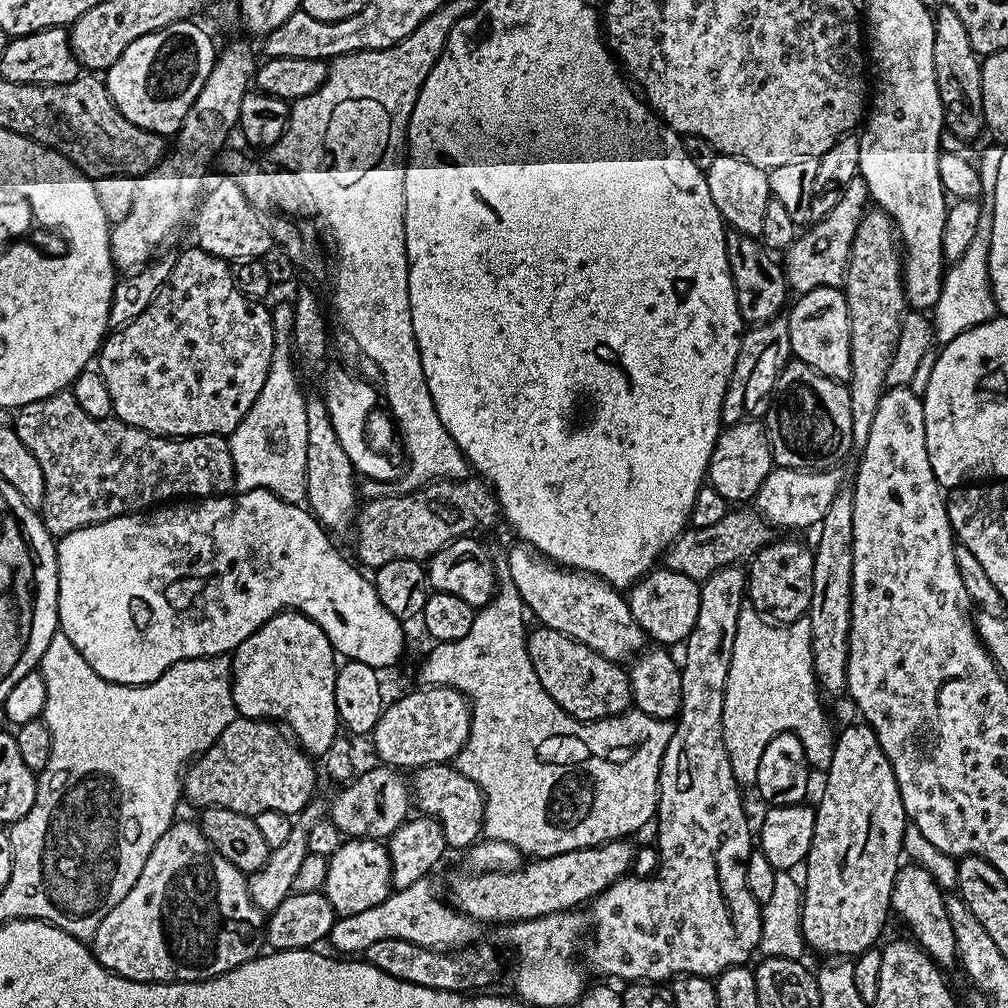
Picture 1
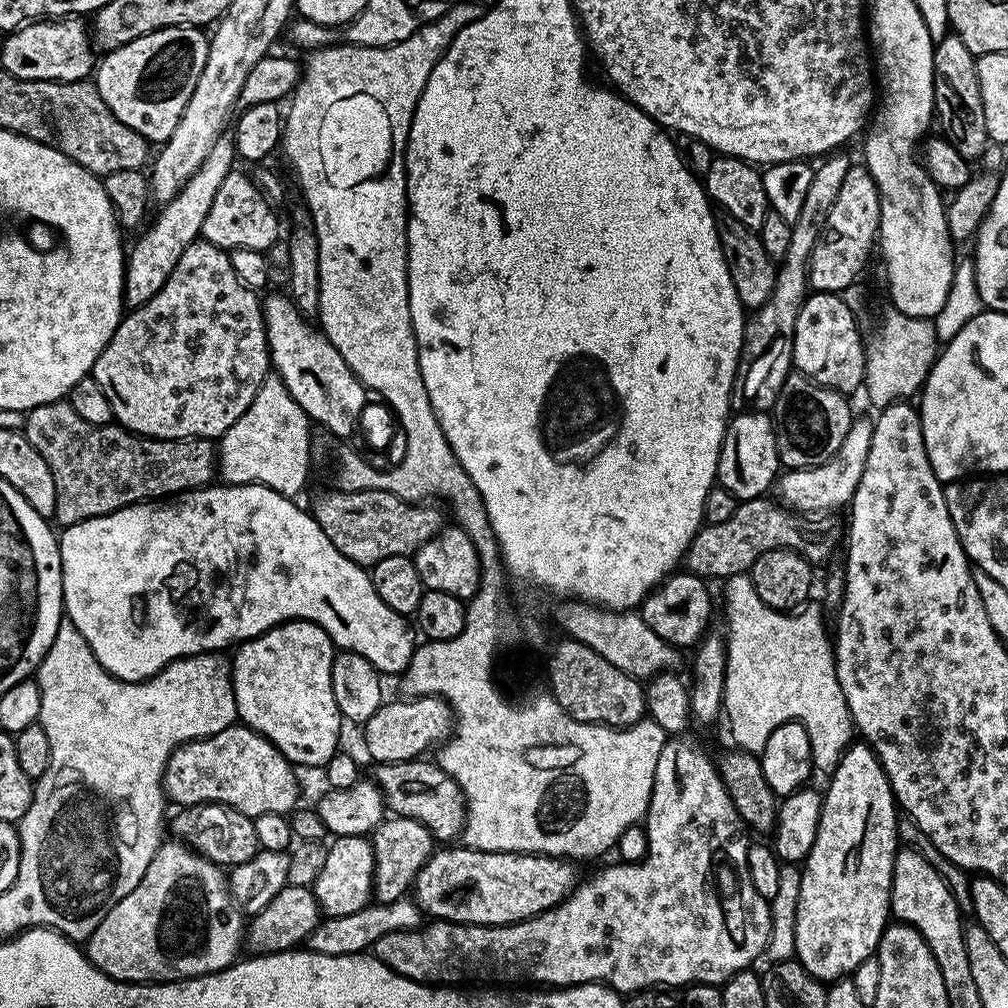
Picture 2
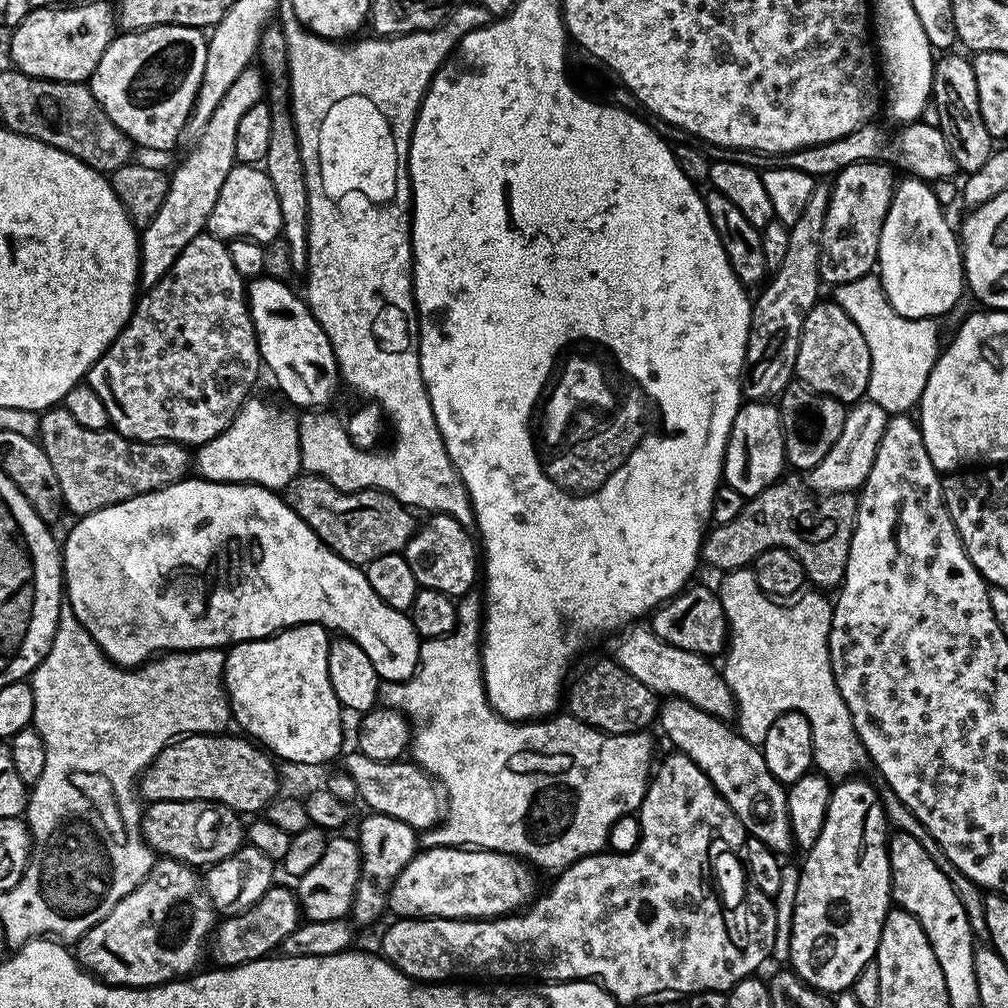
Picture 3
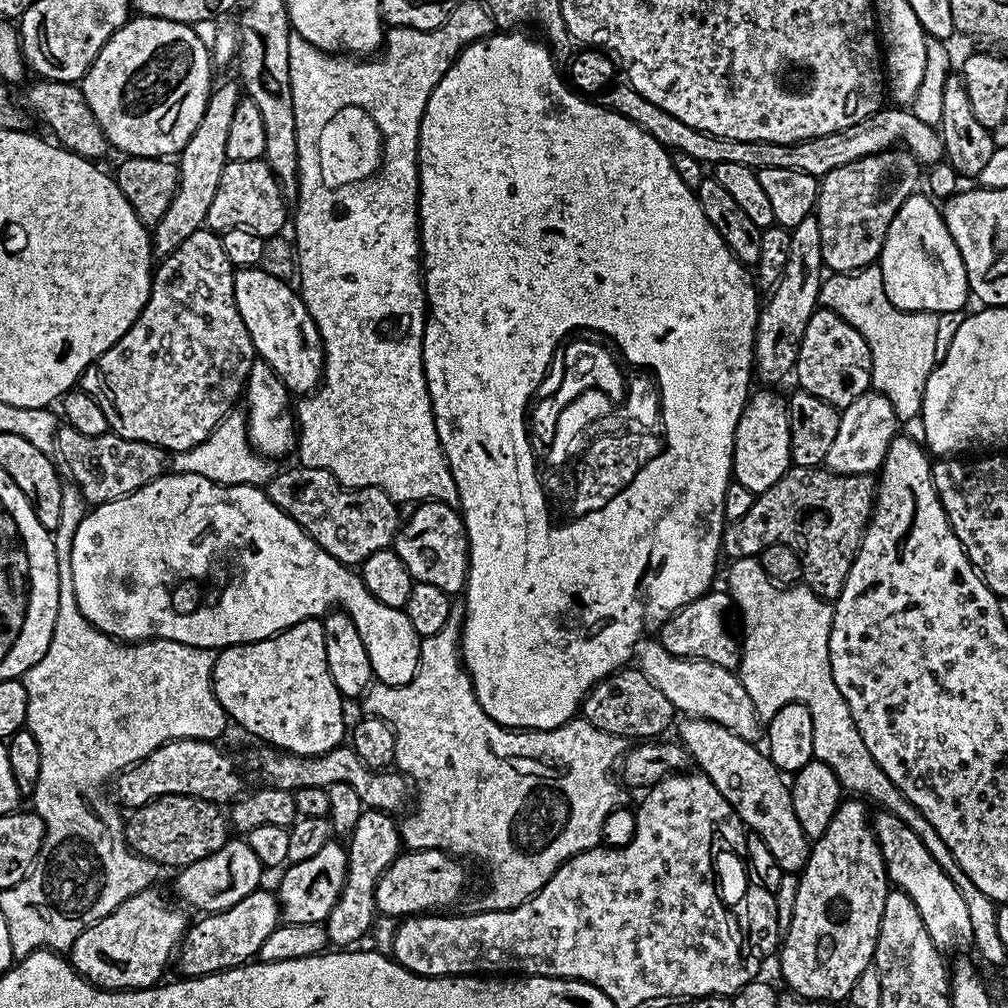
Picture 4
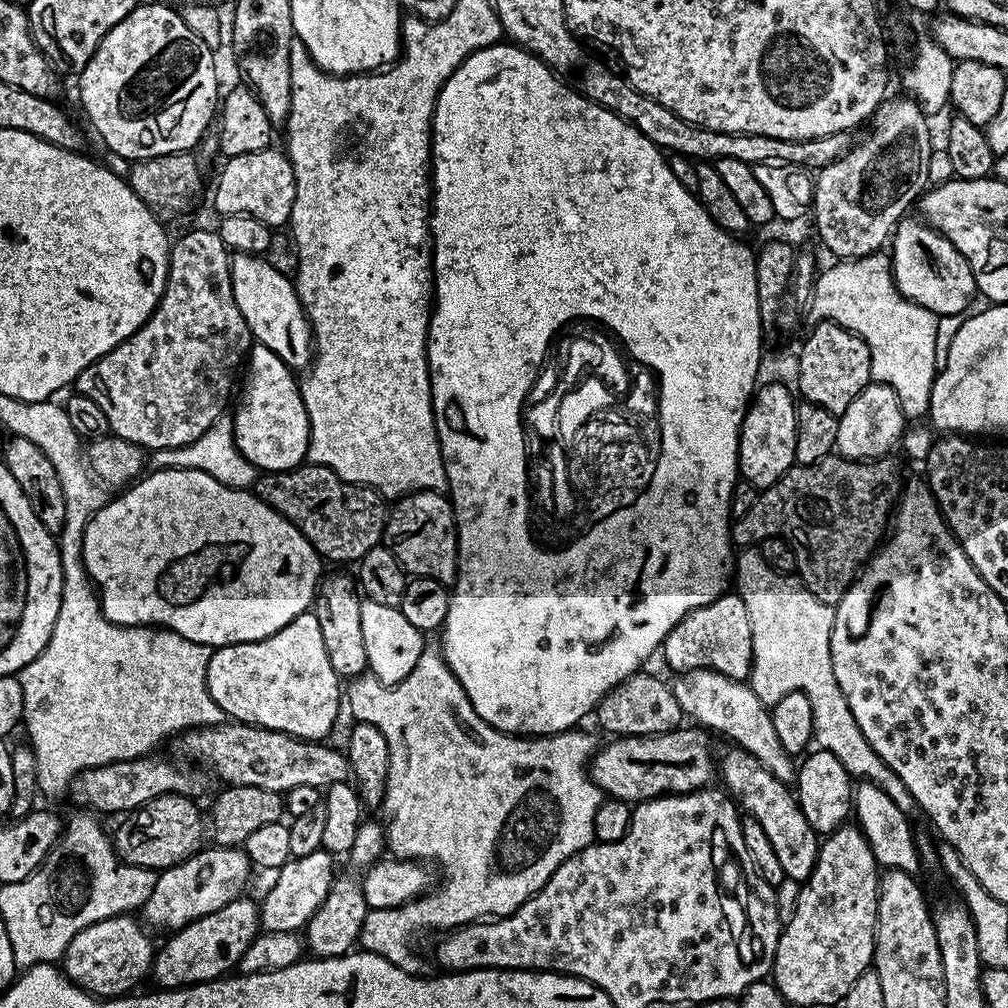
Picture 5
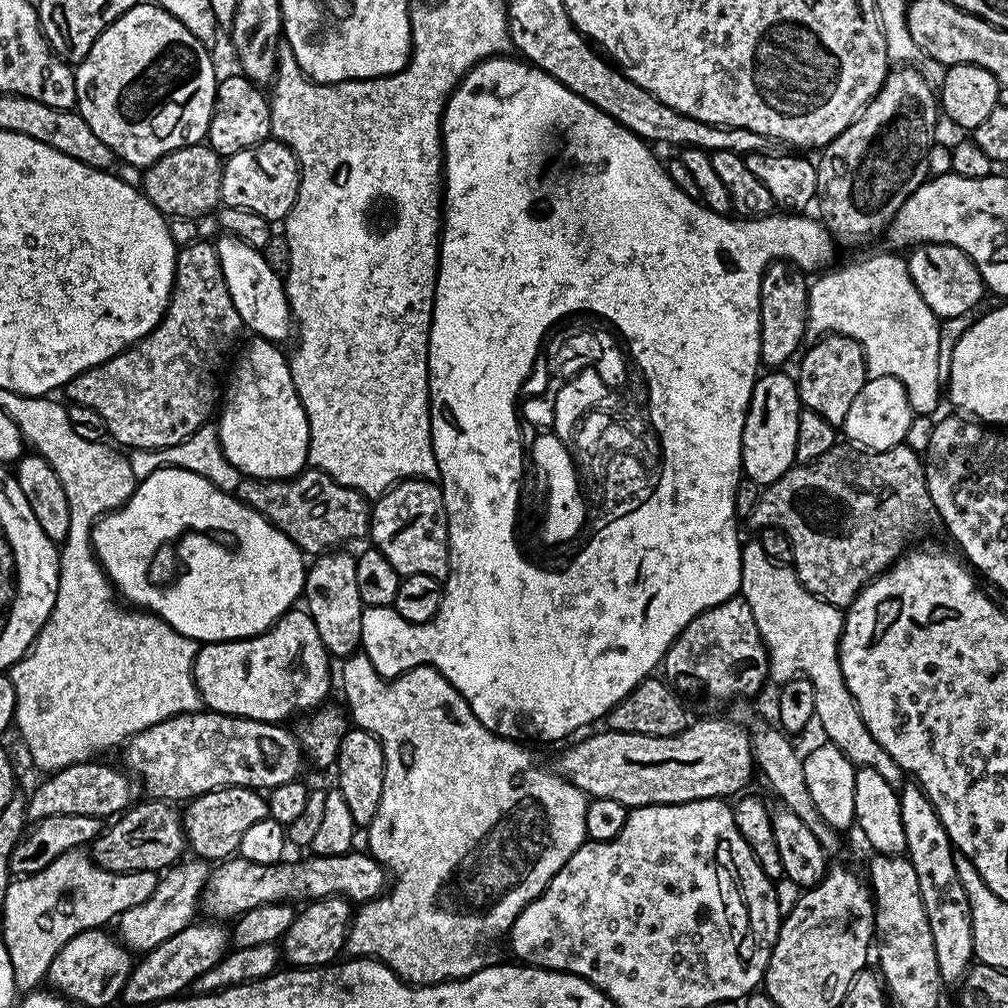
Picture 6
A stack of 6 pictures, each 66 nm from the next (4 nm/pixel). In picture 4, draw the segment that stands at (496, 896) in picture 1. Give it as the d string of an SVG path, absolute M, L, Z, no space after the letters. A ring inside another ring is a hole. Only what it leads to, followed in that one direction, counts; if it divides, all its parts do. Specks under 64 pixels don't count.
M417 848L401 851L394 862L378 878L374 898L380 916L407 918L431 913L433 910L448 910L464 892L464 868L459 859L437 848Z

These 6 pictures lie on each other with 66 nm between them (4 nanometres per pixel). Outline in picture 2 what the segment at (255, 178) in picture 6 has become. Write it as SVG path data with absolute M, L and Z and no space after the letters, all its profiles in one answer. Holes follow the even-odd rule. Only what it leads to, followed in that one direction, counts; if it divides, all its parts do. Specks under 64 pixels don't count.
M233 170L226 174L218 194L214 194L210 214L206 214L206 222L202 222L201 237L225 250L245 248L265 253L271 244L277 243L279 236L276 235L280 232L280 220L271 207L275 208L251 175Z

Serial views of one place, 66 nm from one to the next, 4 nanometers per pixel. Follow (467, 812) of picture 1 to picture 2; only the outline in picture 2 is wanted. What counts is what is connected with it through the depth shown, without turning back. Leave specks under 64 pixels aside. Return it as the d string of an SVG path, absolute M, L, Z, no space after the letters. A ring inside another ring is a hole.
M428 758L403 760L393 764L376 764L374 783L380 788L384 796L384 803L397 816L414 818L422 822L432 832L433 837L440 842L452 842L461 835L464 826L464 789L454 782L446 770L442 770L439 763L428 761Z

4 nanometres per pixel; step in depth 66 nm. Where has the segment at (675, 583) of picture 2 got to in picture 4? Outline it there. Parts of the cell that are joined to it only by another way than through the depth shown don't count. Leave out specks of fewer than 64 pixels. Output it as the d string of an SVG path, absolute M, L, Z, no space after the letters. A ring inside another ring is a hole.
M709 590L680 608L660 629L658 641L670 654L680 656L682 659L705 660L716 663L718 666L731 670L739 669L741 637L732 629L732 616L734 605L731 595L727 591Z

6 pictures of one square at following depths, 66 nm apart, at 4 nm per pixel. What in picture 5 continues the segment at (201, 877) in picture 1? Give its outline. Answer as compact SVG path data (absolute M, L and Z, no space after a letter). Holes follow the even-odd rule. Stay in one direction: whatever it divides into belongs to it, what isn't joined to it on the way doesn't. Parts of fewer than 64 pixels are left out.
M135 915L111 916L86 926L66 946L62 971L72 983L92 996L111 998L131 993L143 976L152 971L154 944L147 936L145 925Z

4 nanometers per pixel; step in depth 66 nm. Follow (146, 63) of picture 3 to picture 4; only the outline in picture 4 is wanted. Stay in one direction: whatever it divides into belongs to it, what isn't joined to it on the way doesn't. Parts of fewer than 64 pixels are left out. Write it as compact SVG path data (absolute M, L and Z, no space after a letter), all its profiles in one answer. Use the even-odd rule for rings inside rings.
M133 15L102 46L98 58L90 66L82 81L84 97L98 118L98 126L106 134L109 145L125 157L175 157L190 142L202 114L206 110L208 94L214 87L214 65L210 50L198 42L195 27L179 24L166 18Z

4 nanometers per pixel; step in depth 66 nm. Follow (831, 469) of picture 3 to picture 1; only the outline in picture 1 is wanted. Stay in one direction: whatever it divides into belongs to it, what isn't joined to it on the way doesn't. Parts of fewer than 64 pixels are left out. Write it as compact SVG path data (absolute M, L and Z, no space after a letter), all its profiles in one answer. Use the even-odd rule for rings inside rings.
M773 467L772 473L762 482L754 497L755 511L759 512L773 529L812 528L821 523L830 510L830 504L842 483L836 470L801 470L799 468Z

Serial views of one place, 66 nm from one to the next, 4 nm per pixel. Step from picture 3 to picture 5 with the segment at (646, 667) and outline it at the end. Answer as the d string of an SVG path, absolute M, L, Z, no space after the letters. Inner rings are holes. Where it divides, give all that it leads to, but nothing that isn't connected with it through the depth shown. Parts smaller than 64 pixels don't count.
M699 668L679 673L672 681L672 693L678 699L687 717L694 716L701 727L732 739L732 742L748 752L760 765L769 770L779 781L790 784L798 771L793 755L784 750L774 724L771 711L754 694L751 685L743 681L726 678L710 668Z

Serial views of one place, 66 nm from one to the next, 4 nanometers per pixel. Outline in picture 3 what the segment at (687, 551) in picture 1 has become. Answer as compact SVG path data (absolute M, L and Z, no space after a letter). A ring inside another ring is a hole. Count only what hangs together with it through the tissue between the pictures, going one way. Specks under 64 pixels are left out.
M777 482L757 496L751 497L745 503L742 514L734 518L734 522L715 525L704 537L702 560L712 568L720 568L721 573L733 572L735 568L747 568L762 554L771 548L786 548L793 552L804 567L805 577L812 580L817 589L835 589L844 582L844 571L848 561L848 551L852 541L852 531L856 529L856 502L857 497L850 492L837 492L831 497L832 504L824 504L816 508L813 493L803 483L784 484Z

